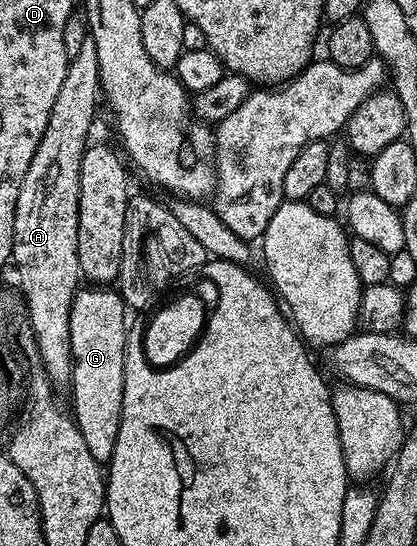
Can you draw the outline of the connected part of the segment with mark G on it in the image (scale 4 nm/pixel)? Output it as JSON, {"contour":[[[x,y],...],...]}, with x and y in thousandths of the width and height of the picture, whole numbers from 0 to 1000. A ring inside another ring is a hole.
{"contour":[[[209,522],[189,529],[173,546],[173,562],[165,566],[165,639],[170,641],[170,685],[165,705],[170,705],[170,745],[175,766],[185,786],[194,793],[194,800],[204,804],[204,817],[213,822],[213,830],[223,833],[230,846],[240,852],[257,852],[266,846],[266,832],[271,830],[271,815],[281,815],[281,786],[290,778],[290,742],[295,740],[295,663],[300,661],[300,625],[305,623],[305,601],[309,586],[305,586],[307,571],[300,568],[295,542],[283,531],[269,529],[257,522]]]}

